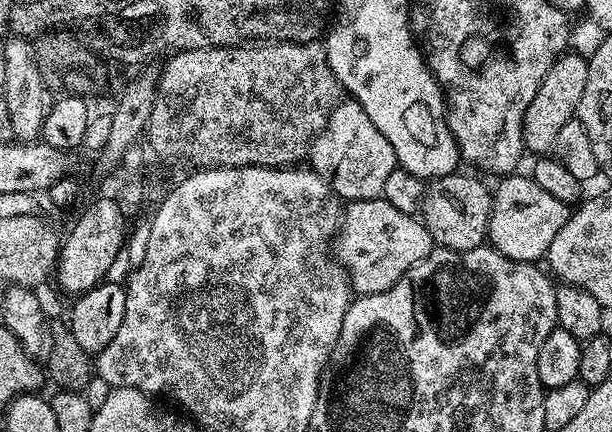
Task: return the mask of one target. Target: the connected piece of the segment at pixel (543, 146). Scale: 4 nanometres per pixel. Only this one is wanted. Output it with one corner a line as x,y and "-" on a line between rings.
563,54
548,70
544,82
536,90
536,98
528,102
522,123
522,143
527,153
550,154
560,135
560,129
569,120
575,119
580,98
584,94
584,82
588,82
588,60
585,56

